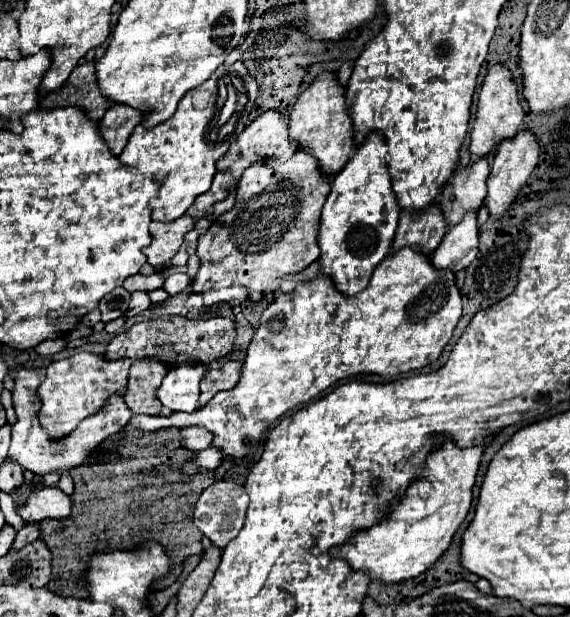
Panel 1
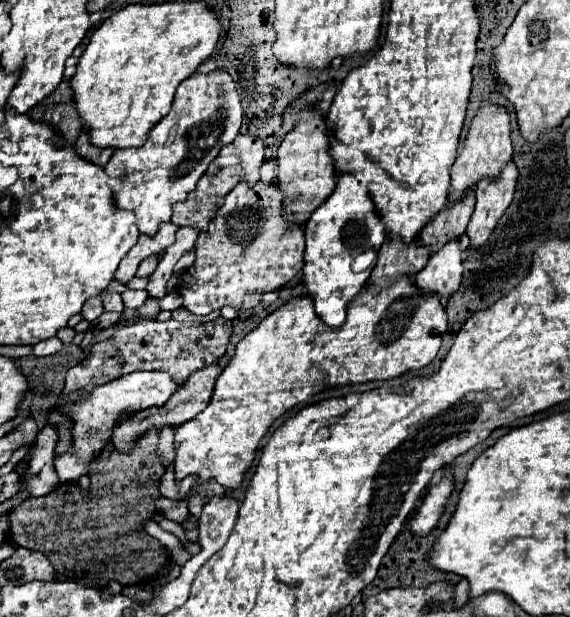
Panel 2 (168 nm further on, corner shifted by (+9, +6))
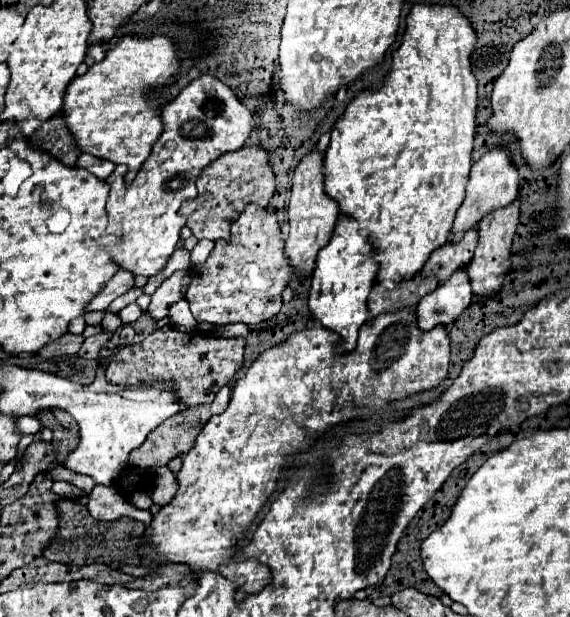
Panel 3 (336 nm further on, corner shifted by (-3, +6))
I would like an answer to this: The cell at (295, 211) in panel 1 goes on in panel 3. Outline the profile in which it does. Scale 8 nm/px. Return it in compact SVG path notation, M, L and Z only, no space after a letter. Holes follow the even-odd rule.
M248 204L244 212L238 216L238 220L232 224L230 240L216 242L208 260L204 264L190 268L188 274L190 274L190 286L186 292L186 300L198 322L210 322L210 324L244 322L248 326L256 326L280 312L282 292L288 286L290 278L296 274L296 270L290 266L290 260L284 252L284 238L282 238L276 212L268 212L266 208L260 208L258 204Z

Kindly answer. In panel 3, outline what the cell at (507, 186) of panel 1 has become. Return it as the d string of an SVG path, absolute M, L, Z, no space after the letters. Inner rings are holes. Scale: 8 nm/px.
M520 196L512 204L508 204L508 208L496 208L496 212L488 212L488 216L484 216L484 220L480 220L480 224L478 224L480 240L478 240L474 258L466 268L468 278L472 282L472 292L476 296L490 296L502 288L500 278L510 270L508 258L510 258L512 236L518 226L518 216L520 216Z

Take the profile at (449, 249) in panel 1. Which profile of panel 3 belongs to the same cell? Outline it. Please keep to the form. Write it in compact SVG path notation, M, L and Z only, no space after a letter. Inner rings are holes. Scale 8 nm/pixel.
M456 268L444 284L438 284L436 290L420 300L418 326L422 330L430 330L436 324L450 324L468 308L470 300L472 288L468 284L466 268Z

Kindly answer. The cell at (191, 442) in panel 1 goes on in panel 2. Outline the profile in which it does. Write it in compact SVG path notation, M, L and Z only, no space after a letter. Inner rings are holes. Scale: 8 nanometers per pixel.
M162 428L160 430L160 442L158 442L158 456L162 466L168 470L170 464L174 462L174 430L172 428Z

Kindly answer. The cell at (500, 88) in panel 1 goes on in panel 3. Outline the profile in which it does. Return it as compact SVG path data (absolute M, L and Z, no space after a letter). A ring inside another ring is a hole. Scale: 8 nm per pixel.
M496 146L490 148L478 162L472 164L470 176L468 176L468 186L466 186L466 200L462 202L460 210L456 212L454 226L452 226L452 240L460 240L462 234L468 228L474 228L482 216L494 208L508 206L516 196L518 196L520 184L518 184L518 170L510 158L510 150L506 146Z

